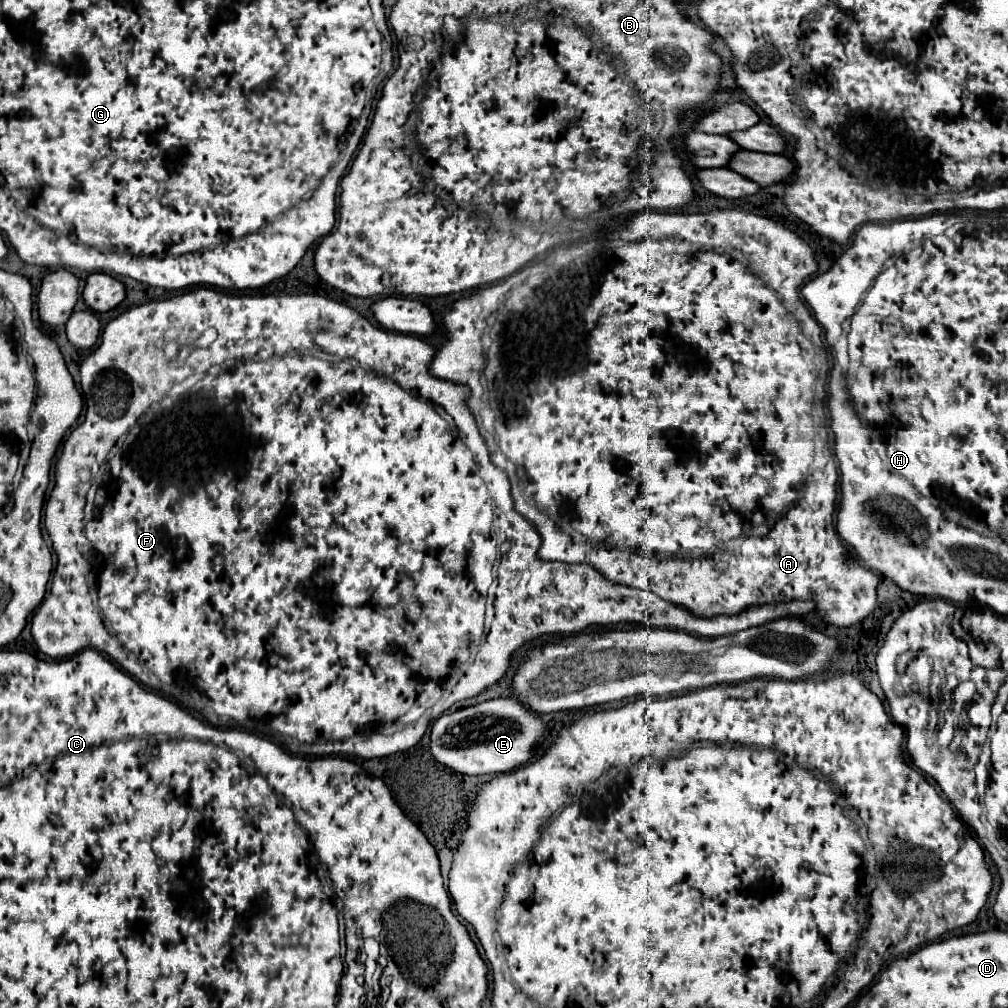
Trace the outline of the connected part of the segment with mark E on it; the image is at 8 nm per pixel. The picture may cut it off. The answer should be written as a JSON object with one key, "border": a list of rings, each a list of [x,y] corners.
{"border":[[[496,698],[440,716],[430,734],[432,756],[460,774],[504,774],[536,756],[536,742],[544,740],[546,724],[512,698]]]}

